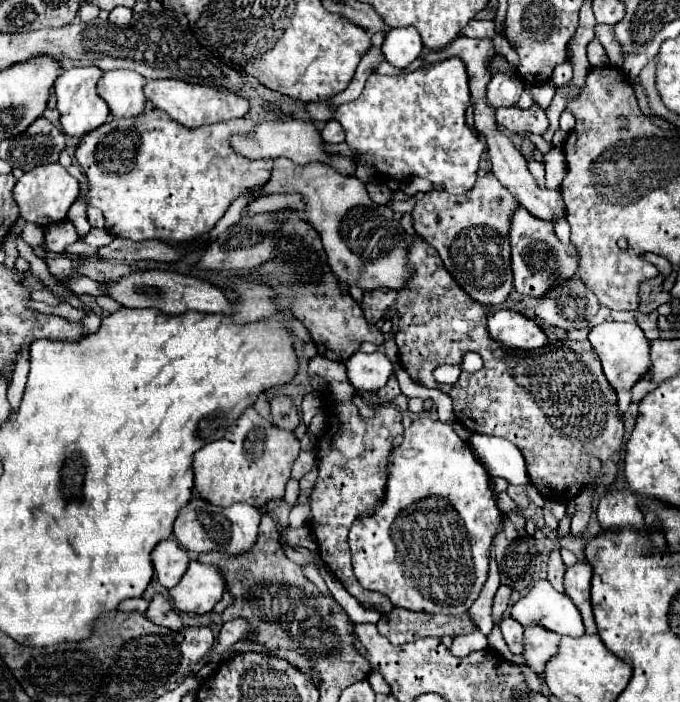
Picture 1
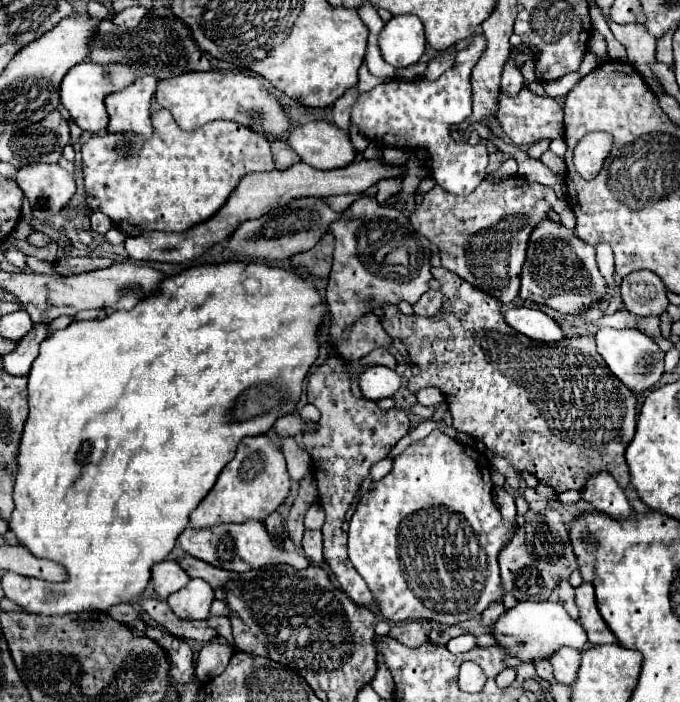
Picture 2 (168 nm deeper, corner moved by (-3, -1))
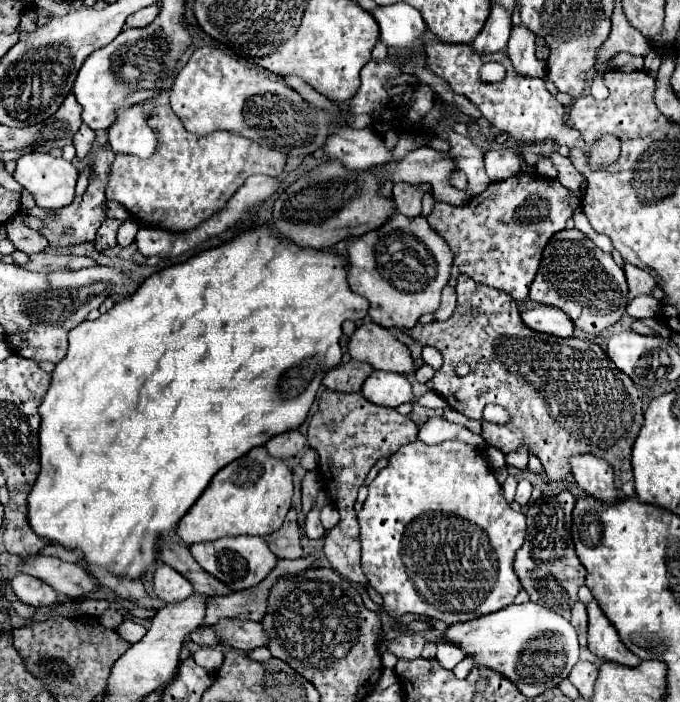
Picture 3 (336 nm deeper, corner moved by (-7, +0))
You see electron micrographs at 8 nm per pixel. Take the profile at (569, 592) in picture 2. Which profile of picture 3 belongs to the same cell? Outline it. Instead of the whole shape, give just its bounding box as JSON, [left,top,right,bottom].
[571,601,587,657]

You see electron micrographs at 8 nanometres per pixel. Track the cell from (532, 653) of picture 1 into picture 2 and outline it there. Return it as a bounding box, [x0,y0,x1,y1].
[549,648,581,686]

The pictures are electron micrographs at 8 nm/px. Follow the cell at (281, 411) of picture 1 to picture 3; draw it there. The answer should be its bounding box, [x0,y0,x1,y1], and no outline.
[265,429,305,457]

